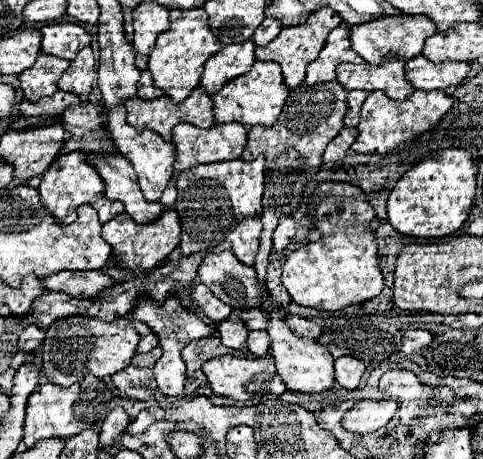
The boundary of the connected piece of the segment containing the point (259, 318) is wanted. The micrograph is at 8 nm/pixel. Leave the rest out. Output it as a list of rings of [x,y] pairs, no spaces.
[[[258,309],[240,311],[240,313],[234,313],[232,317],[240,319],[248,331],[254,331],[254,329],[262,329],[262,327],[266,327],[266,323],[268,323],[268,319],[266,319],[266,313],[264,313],[264,311],[258,311]]]

